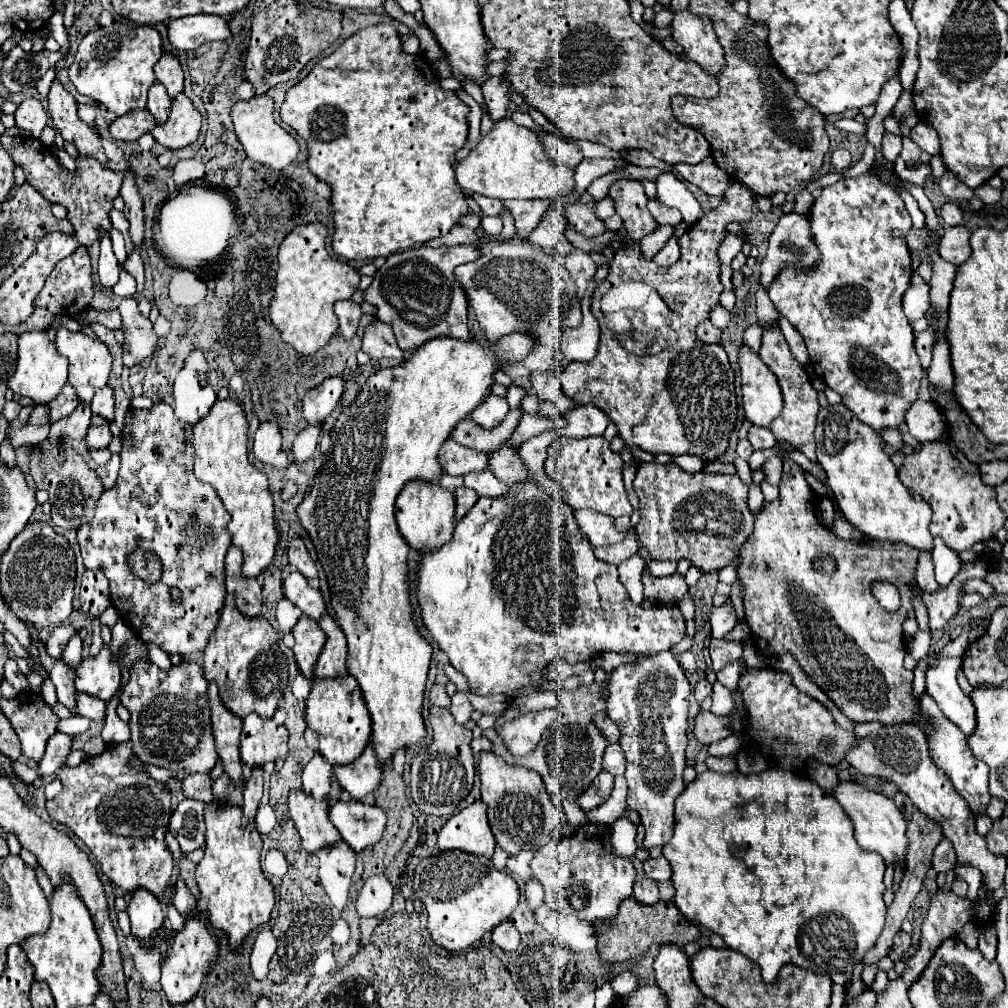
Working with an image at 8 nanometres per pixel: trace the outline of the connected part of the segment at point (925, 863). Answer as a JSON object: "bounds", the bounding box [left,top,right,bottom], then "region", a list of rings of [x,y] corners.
{"bounds":[861,792,943,966],"region":[[[897,792],[895,798],[893,798],[893,802],[897,804],[897,808],[901,808],[901,812],[903,812],[903,816],[905,816],[905,820],[907,820],[907,836],[909,836],[907,870],[905,870],[905,876],[903,876],[903,880],[901,880],[899,892],[895,892],[893,904],[887,908],[887,920],[885,920],[885,928],[883,928],[879,940],[875,942],[875,946],[873,946],[873,948],[863,956],[863,960],[861,960],[863,966],[875,964],[875,962],[879,962],[883,956],[889,954],[889,950],[891,950],[891,946],[893,946],[893,938],[895,938],[897,932],[901,932],[901,924],[903,924],[903,920],[905,920],[905,916],[907,916],[907,910],[909,910],[913,898],[919,894],[927,870],[931,868],[933,850],[935,850],[935,846],[937,846],[937,844],[941,842],[941,838],[943,838],[943,836],[941,836],[941,834],[943,834],[943,832],[941,832],[941,826],[939,826],[935,820],[929,820],[929,816],[925,816],[923,812],[917,812],[917,808],[915,808],[915,804],[909,800],[909,796],[905,796],[903,792]]]}

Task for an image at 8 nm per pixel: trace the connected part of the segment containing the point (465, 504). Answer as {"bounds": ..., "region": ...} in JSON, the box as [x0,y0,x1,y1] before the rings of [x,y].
{"bounds":[455,488,477,522],"region":[[[457,488],[455,490],[455,500],[457,500],[457,512],[455,512],[455,520],[459,522],[467,510],[477,502],[477,492],[469,490],[469,488]]]}

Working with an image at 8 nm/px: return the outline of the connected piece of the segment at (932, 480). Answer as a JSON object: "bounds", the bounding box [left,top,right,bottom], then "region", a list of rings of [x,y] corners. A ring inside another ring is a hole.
{"bounds":[899,440,1007,550],"region":[[[951,440],[923,444],[915,454],[907,456],[899,468],[899,478],[931,504],[933,520],[929,530],[933,536],[941,536],[953,550],[969,550],[975,542],[995,536],[1007,520],[995,500],[995,488],[981,482],[979,466],[971,464]]]}

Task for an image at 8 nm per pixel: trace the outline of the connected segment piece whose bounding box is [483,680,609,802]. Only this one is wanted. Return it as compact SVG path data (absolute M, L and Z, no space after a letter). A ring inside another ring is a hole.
M607 680L601 682L601 684L593 682L593 684L581 686L577 690L559 690L557 694L553 690L541 690L541 692L531 692L527 696L515 698L511 702L511 706L499 716L501 722L505 722L509 718L515 718L515 716L521 716L523 712L531 712L531 710L533 712L541 710L541 708L557 708L559 710L557 722L545 732L537 750L533 750L525 758L513 758L503 748L501 738L497 736L497 728L501 726L501 722L483 730L483 736L487 736L493 742L493 752L499 758L503 758L507 764L525 766L529 770L539 772L549 794L563 796L563 798L573 802L581 796L581 792L585 792L585 788L589 788L589 784L595 780L595 776L603 770L601 768L601 758L603 758L603 750L607 748L609 742L603 736L603 732L593 724L593 718L595 718L597 712L603 712L607 708L607 702L603 698L605 692L607 692Z

